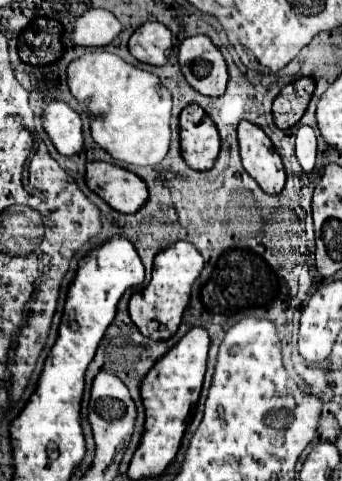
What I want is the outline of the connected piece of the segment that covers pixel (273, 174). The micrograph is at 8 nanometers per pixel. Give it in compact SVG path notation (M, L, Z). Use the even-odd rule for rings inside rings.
M251 121L239 123L237 137L245 171L259 183L265 193L281 193L285 185L285 169L271 139L263 133L259 125Z

